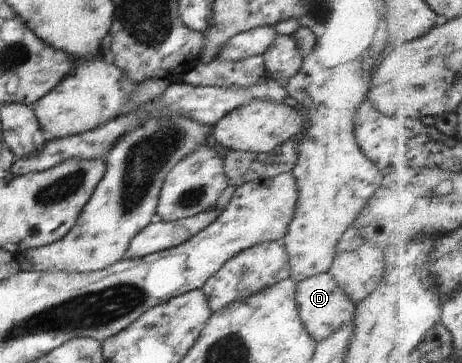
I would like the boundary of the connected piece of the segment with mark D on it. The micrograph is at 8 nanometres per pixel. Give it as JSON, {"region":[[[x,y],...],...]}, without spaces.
{"region":[[[329,272],[319,273],[298,282],[295,298],[303,326],[317,343],[354,320],[355,303],[339,288],[337,281]]]}

